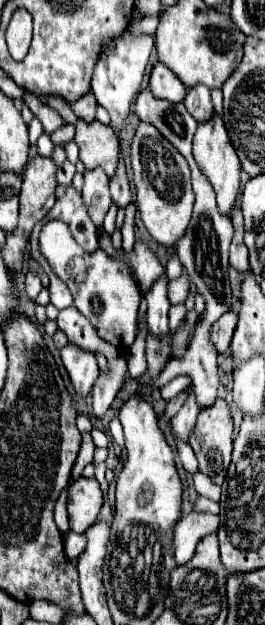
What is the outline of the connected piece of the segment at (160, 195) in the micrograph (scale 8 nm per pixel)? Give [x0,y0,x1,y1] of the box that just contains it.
[131,121,193,247]

